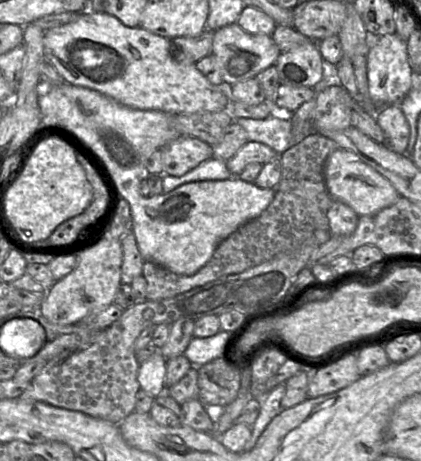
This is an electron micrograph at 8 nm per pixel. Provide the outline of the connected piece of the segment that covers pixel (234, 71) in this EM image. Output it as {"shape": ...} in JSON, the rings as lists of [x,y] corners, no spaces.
{"shape":[[[236,23],[214,31],[211,54],[218,63],[218,70],[223,82],[228,85],[234,85],[256,77],[261,71],[275,65],[281,53],[271,36],[248,33]]]}

